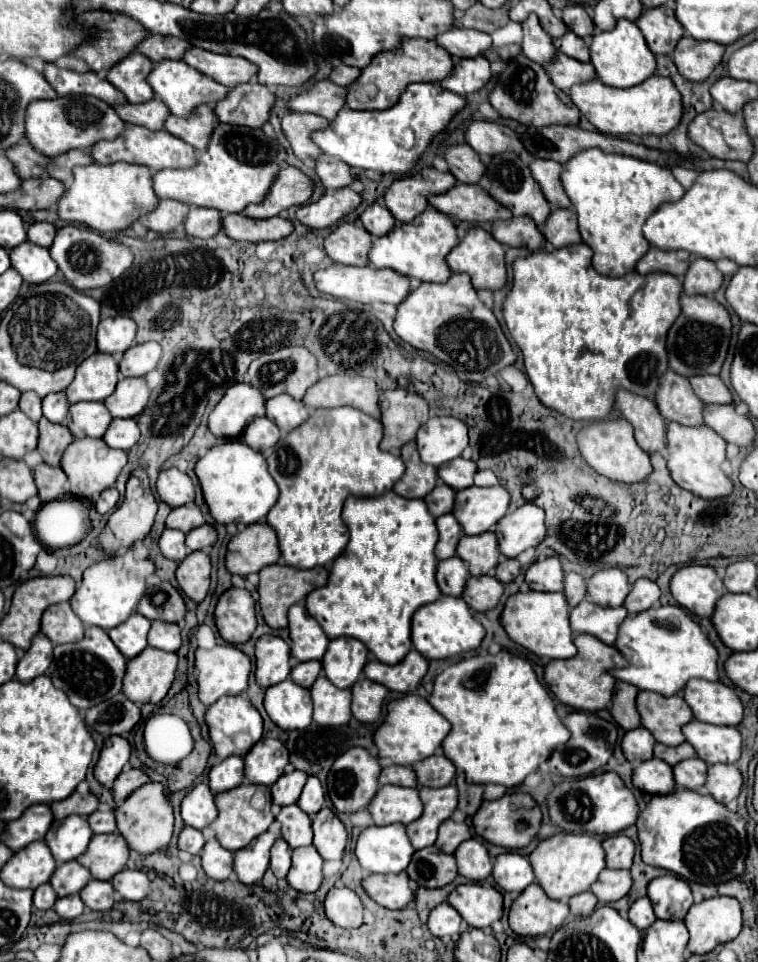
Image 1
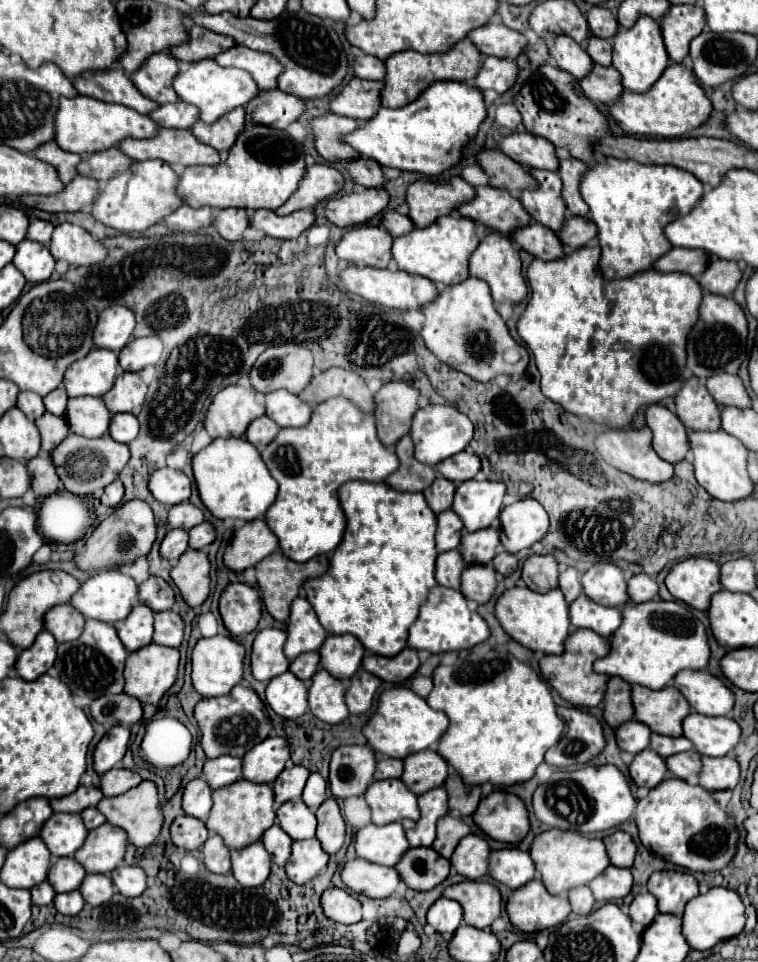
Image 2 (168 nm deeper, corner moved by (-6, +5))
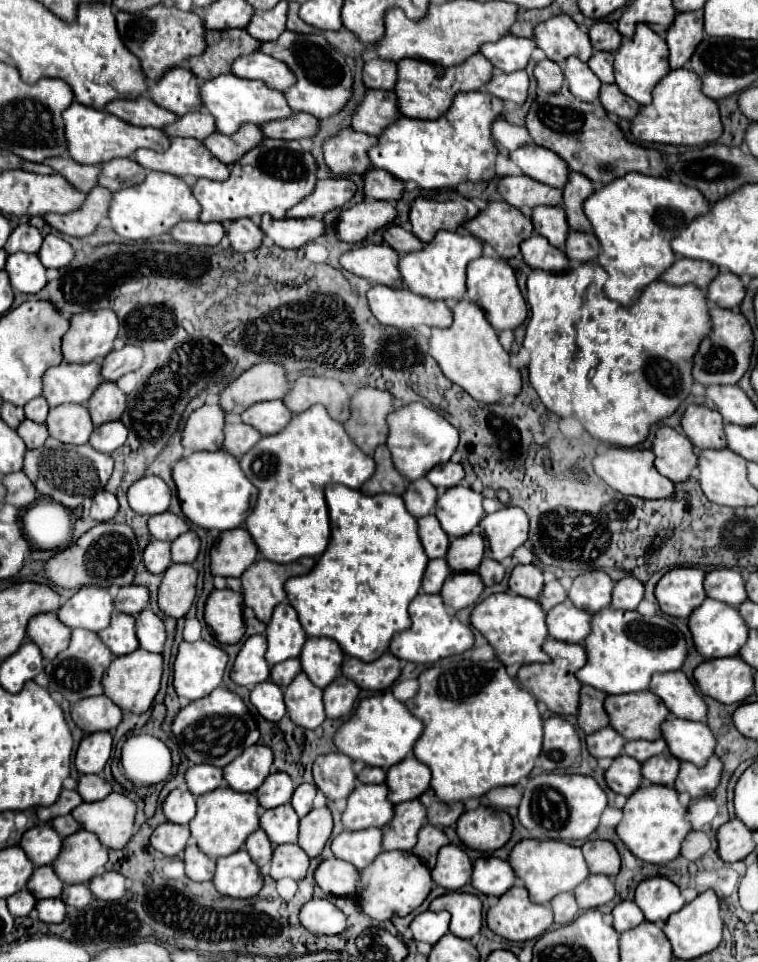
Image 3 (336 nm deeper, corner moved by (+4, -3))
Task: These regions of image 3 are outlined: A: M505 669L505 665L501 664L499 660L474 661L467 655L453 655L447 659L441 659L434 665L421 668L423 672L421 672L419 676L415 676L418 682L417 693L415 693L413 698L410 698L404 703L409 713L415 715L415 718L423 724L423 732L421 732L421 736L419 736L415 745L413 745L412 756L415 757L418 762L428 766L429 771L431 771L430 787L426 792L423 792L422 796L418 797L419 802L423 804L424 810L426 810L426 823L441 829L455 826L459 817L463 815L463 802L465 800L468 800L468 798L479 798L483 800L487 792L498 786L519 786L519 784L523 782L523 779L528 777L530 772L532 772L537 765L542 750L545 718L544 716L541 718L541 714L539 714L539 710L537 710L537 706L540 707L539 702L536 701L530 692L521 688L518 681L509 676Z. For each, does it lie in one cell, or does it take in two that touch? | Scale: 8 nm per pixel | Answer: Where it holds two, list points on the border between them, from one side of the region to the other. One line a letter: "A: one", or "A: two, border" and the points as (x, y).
A: two, border (430, 786), (440, 800), (446, 803), (450, 801), (462, 802)

